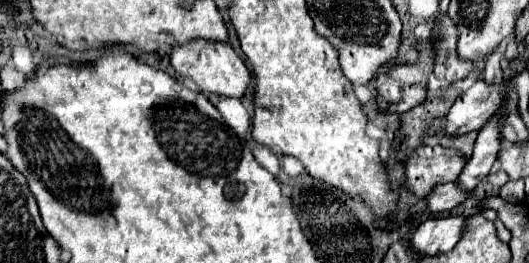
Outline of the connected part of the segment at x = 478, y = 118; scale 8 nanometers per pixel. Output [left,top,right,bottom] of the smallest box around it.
[440,80,502,136]

